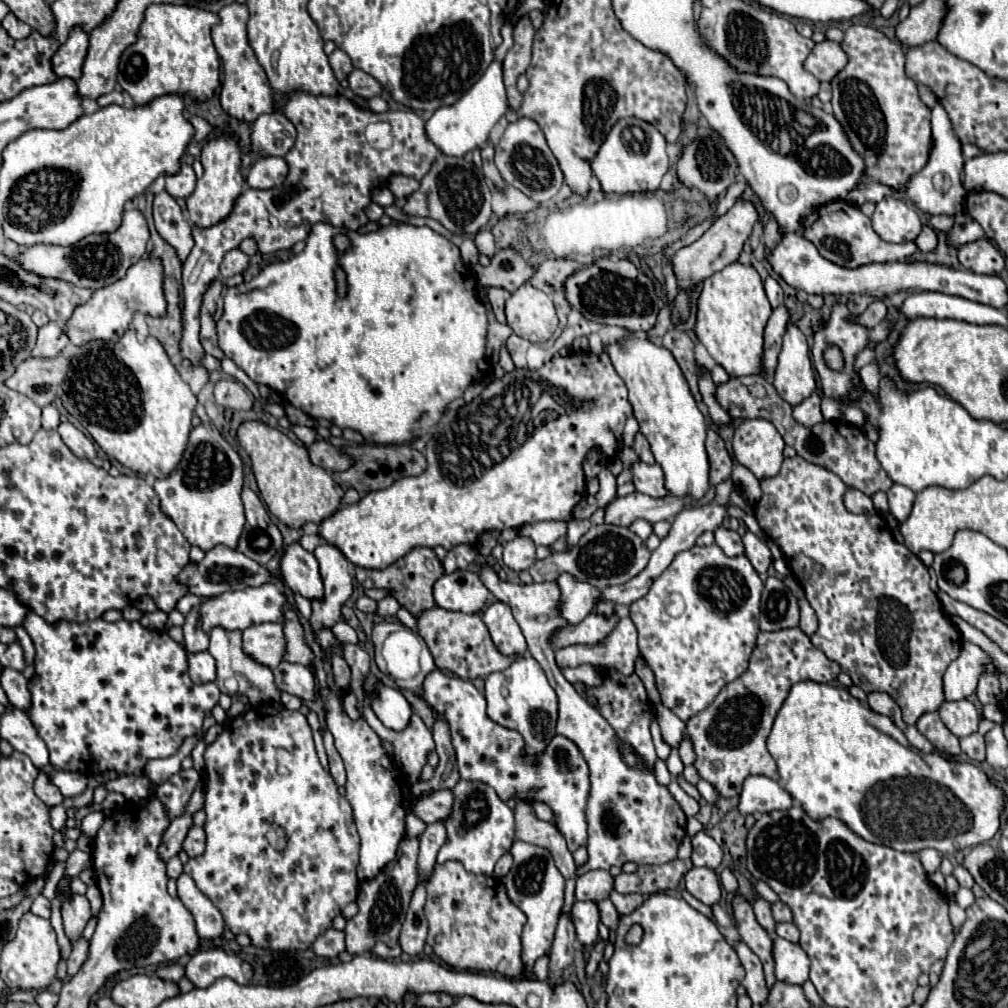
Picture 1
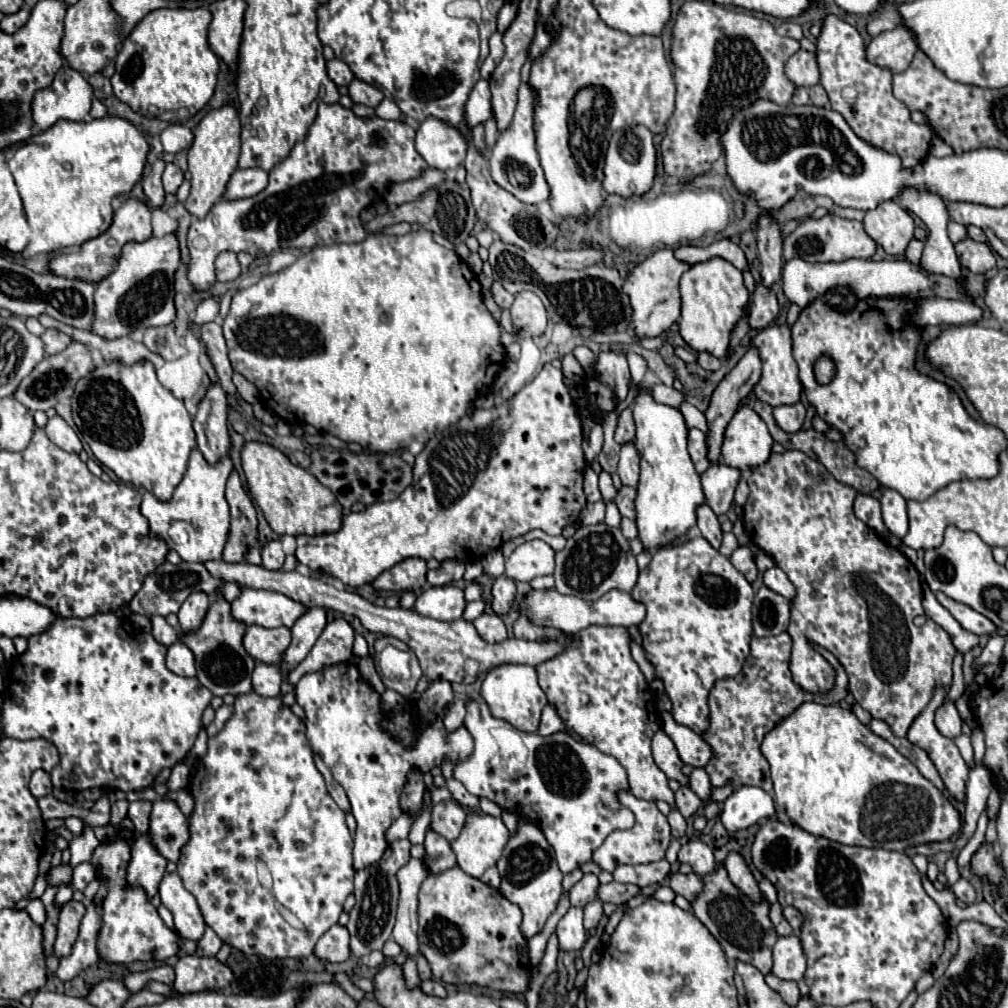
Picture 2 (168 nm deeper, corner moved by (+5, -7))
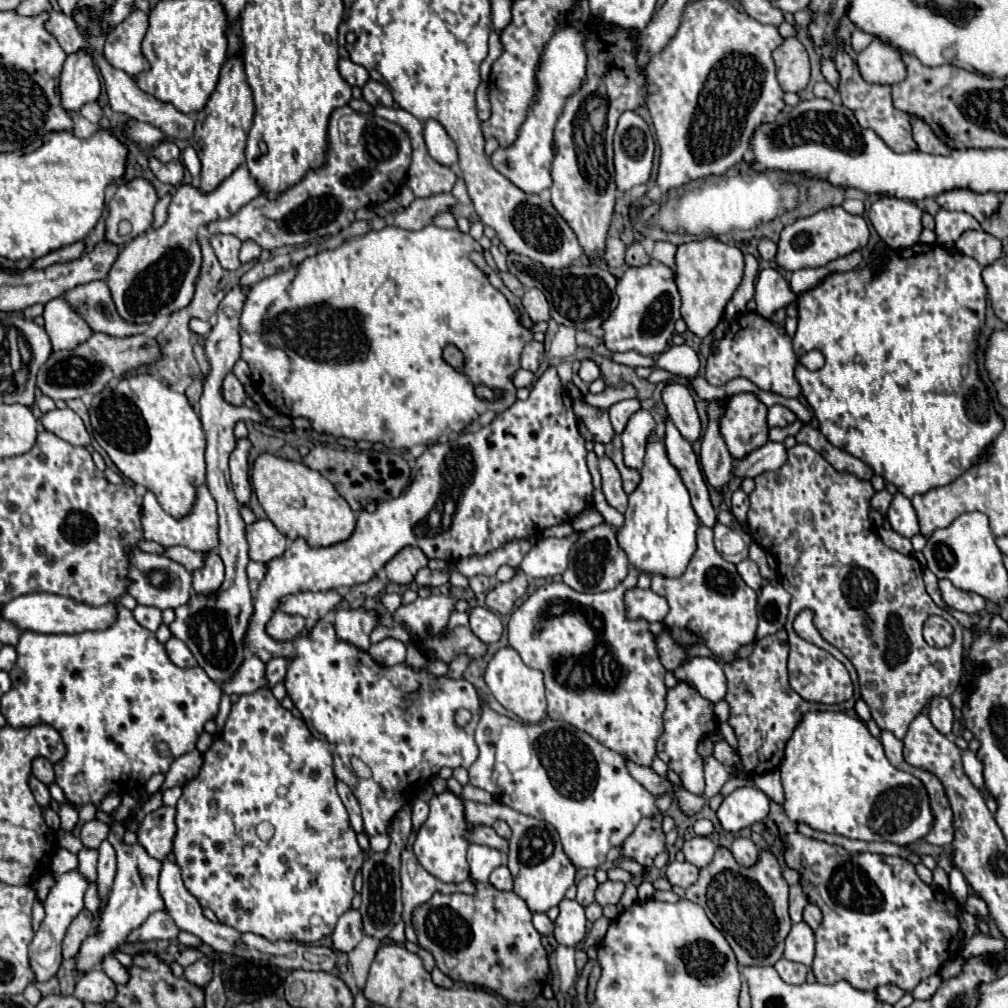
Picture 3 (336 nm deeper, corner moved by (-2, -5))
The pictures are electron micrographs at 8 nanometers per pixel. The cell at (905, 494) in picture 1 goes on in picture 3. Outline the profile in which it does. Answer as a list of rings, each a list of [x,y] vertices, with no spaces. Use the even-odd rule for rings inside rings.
[[[900,491],[894,493],[894,499],[892,499],[890,509],[888,509],[888,521],[890,521],[892,529],[896,533],[900,533],[902,537],[912,539],[918,533],[916,511],[914,511],[910,499],[904,497]]]

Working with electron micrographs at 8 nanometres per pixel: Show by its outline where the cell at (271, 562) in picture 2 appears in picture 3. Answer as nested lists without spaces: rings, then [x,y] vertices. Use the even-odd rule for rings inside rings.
[[[256,521],[254,525],[246,527],[246,539],[250,545],[250,559],[270,563],[272,559],[278,559],[286,551],[286,537],[274,527],[272,521]]]

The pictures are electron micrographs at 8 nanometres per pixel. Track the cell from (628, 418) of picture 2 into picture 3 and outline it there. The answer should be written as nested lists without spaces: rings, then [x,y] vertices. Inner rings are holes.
[[[626,399],[626,401],[620,401],[616,405],[612,405],[612,409],[608,411],[610,413],[610,421],[612,421],[612,427],[614,431],[620,435],[628,423],[628,419],[640,411],[640,401],[638,399]]]

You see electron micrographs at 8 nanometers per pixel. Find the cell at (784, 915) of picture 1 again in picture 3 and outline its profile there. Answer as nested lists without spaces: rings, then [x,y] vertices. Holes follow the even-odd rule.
[[[808,903],[804,909],[804,921],[806,925],[810,925],[810,929],[816,929],[822,921],[822,911],[814,903]]]

